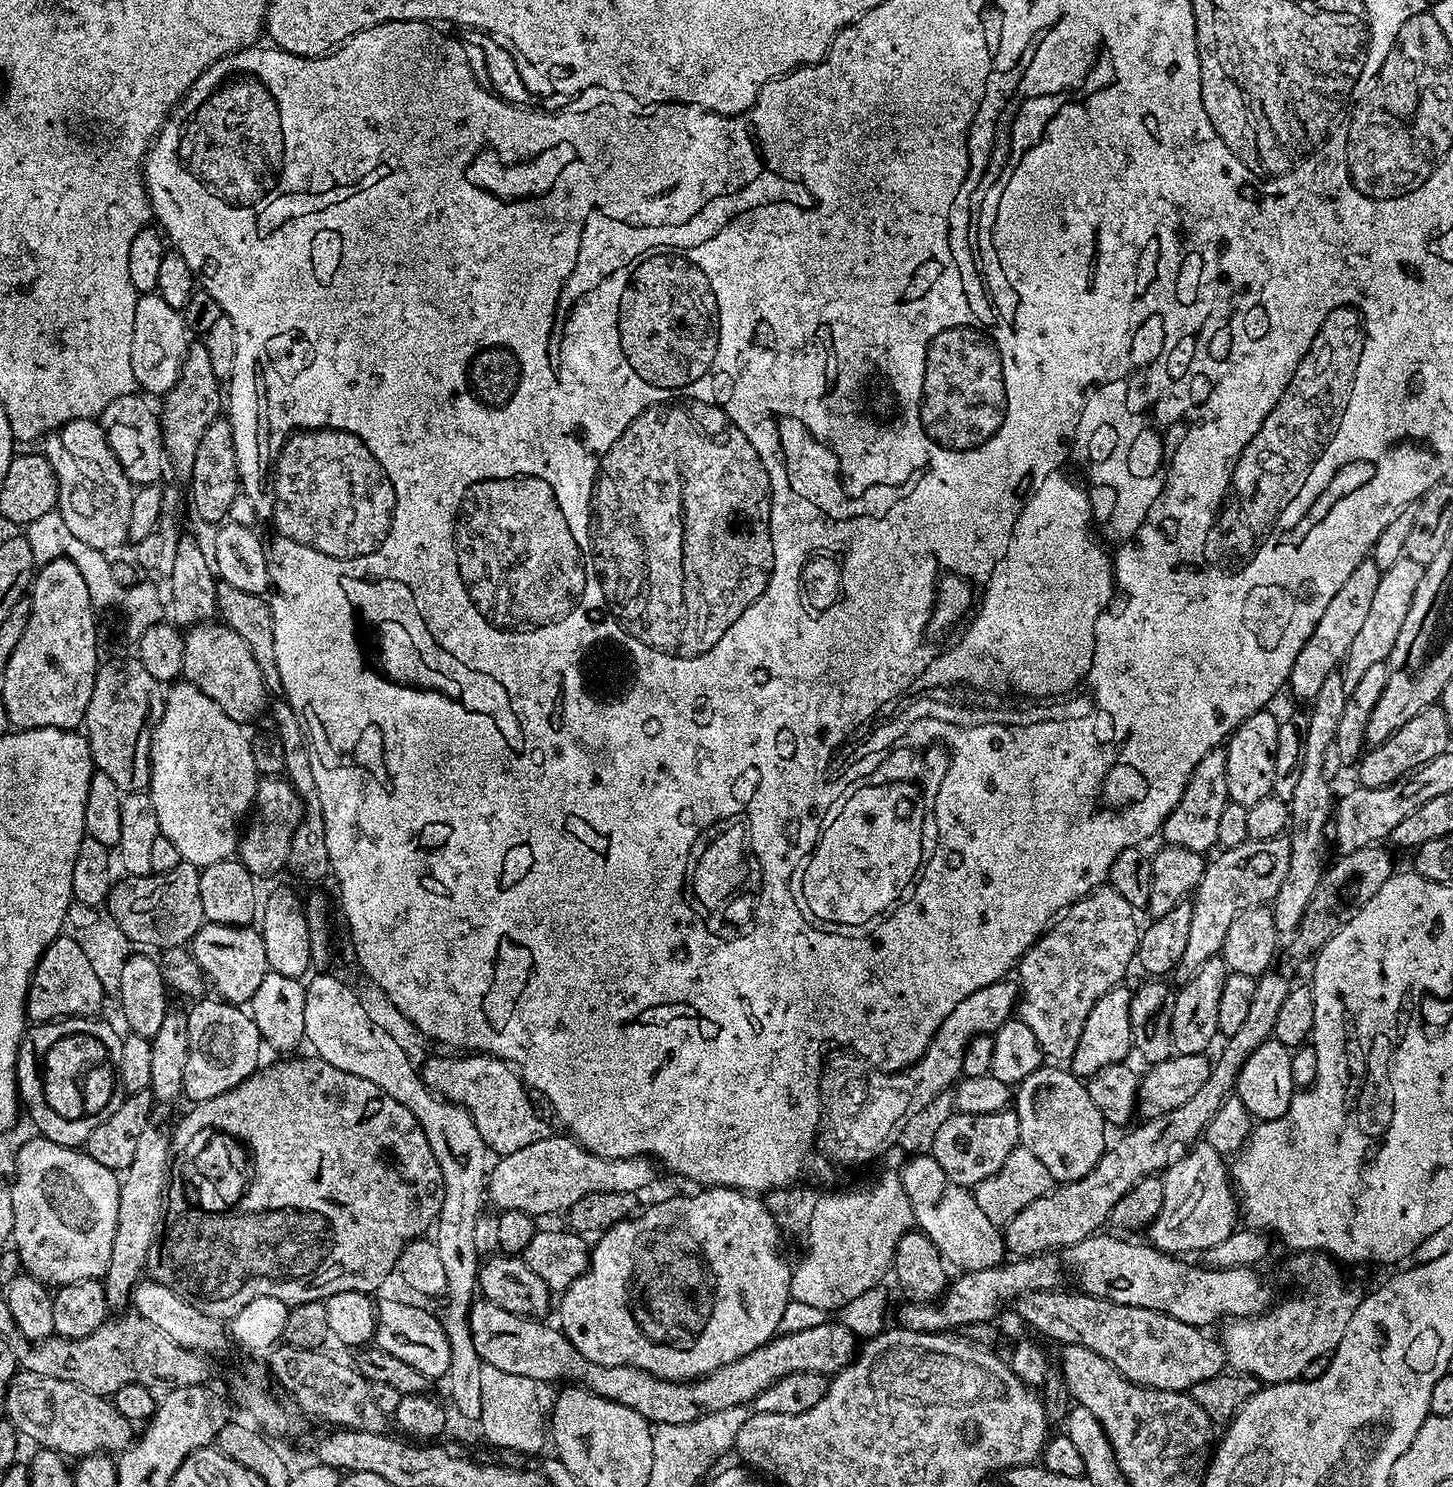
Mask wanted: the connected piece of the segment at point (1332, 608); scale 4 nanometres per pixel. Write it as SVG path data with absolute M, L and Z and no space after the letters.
M1365 558L1354 568L1350 577L1346 578L1341 589L1334 594L1326 606L1322 617L1318 620L1318 625L1314 628L1314 633L1306 640L1306 645L1302 646L1302 650L1295 656L1293 668L1295 675L1325 676L1335 671L1343 663L1344 656L1349 652L1350 645L1354 642L1354 637L1359 633L1367 612L1370 610L1381 571L1371 558Z

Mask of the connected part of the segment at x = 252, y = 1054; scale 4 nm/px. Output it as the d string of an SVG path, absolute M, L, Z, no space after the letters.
M219 998L197 999L187 1009L188 1029L190 1030L190 1054L186 1058L186 1074L184 1075L185 1097L189 1096L192 1102L218 1098L218 1094L226 1094L234 1086L238 1086L246 1078L250 1078L261 1067L260 1048L262 1041L258 1026L253 1022L251 1015L243 1007L229 1004L227 1000Z

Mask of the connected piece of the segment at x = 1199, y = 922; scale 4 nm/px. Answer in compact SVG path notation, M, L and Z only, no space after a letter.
M1287 835L1269 840L1245 839L1240 845L1223 849L1220 854L1213 864L1211 861L1205 867L1200 885L1190 900L1190 935L1182 962L1178 962L1174 973L1180 986L1192 981L1202 962L1210 962L1210 958L1223 953L1226 930L1230 930L1234 918L1238 918L1242 910L1259 908L1276 899L1278 886L1282 886L1282 878L1286 878L1286 870L1290 868L1290 839Z

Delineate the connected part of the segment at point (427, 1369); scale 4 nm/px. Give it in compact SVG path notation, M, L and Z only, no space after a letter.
M384 1300L376 1304L374 1344L375 1347L386 1350L386 1354L394 1354L394 1358L414 1366L414 1370L418 1370L429 1381L444 1378L450 1366L450 1342L437 1313L427 1312L426 1309L419 1308L416 1304L407 1304L404 1300Z

